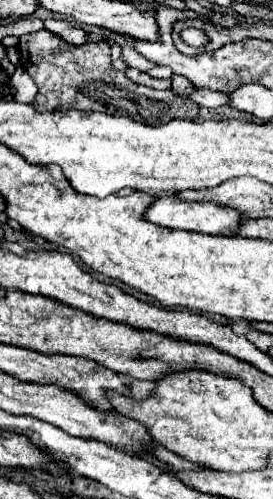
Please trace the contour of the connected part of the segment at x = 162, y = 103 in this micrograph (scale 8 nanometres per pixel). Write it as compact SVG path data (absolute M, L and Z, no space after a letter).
M42 29L19 37L19 53L21 53L21 65L23 69L33 77L35 85L39 87L33 109L37 111L101 111L107 115L119 115L119 117L131 117L133 121L141 121L145 125L161 125L169 123L171 119L189 119L193 121L199 113L199 105L191 99L177 97L173 91L157 91L143 87L135 81L131 81L125 73L121 75L113 63L111 63L111 47L105 41L99 43L85 43L85 45L69 45L57 35Z

